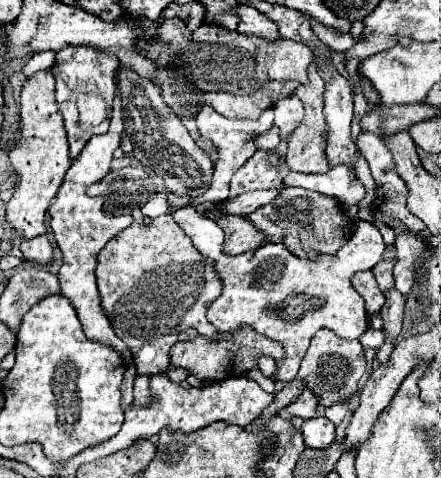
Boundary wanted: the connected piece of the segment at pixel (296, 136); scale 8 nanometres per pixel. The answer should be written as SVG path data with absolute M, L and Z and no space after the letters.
M312 63L310 69L308 69L308 77L310 77L310 83L308 85L300 85L296 89L296 95L298 99L304 103L304 119L302 123L298 125L298 129L292 133L290 141L288 141L288 151L286 151L286 165L288 169L294 169L298 173L326 173L330 167L328 167L328 159L326 159L326 153L324 153L324 147L326 147L326 141L322 137L324 129L326 129L326 123L324 123L324 115L322 115L322 93L324 93L324 81L322 77L316 73L316 65Z

